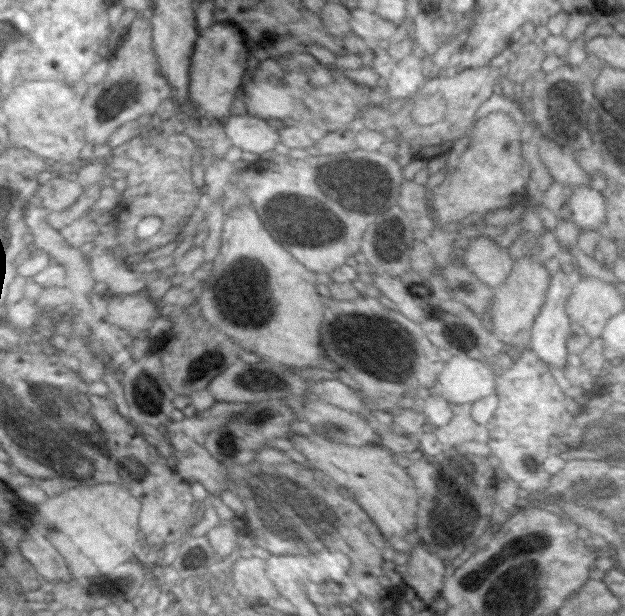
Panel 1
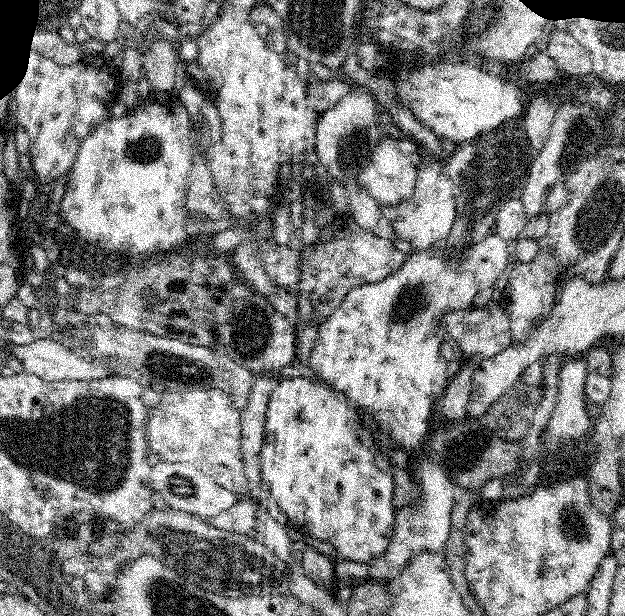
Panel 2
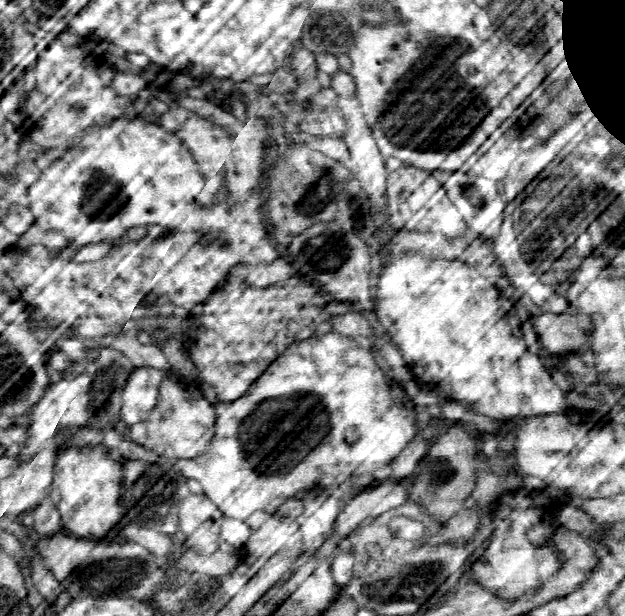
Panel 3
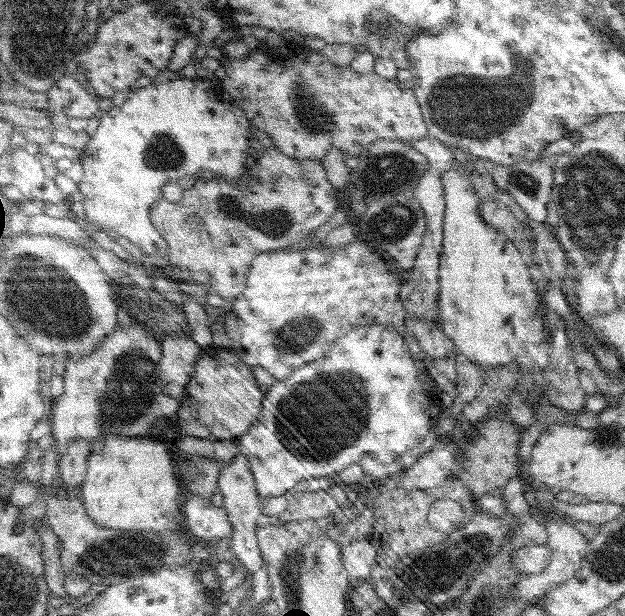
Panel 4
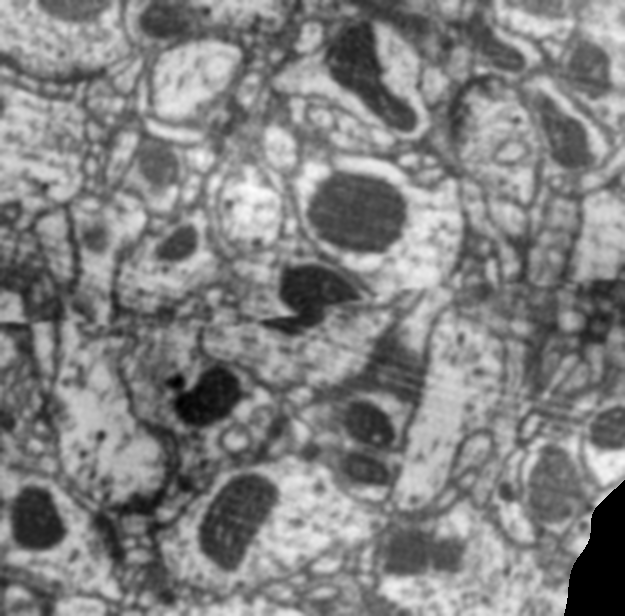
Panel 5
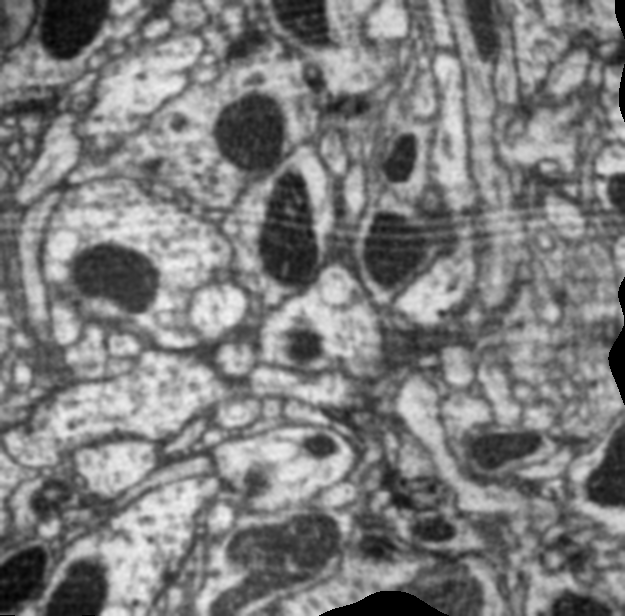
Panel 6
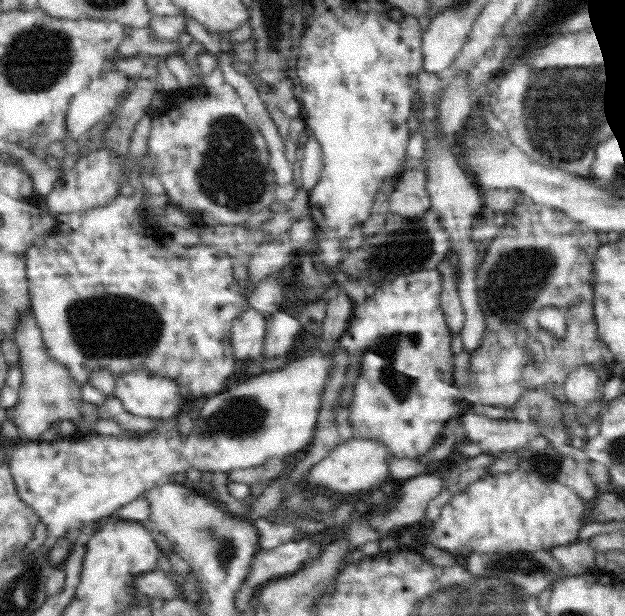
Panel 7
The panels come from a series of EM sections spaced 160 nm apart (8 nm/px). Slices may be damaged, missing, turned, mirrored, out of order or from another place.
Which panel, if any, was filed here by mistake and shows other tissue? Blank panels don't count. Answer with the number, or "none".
1

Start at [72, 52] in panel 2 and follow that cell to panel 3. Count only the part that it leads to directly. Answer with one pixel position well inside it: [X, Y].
[23, 44]

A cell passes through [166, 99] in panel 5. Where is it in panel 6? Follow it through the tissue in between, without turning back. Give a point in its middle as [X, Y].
[113, 467]

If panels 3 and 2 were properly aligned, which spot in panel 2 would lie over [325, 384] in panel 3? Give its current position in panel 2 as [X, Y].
[361, 341]

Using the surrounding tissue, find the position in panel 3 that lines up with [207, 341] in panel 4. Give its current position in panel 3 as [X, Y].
[162, 359]

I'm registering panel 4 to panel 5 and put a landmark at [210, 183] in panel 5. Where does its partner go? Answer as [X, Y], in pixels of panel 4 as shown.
[185, 406]

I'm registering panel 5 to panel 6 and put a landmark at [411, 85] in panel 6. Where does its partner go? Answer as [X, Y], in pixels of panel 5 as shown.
[376, 492]

